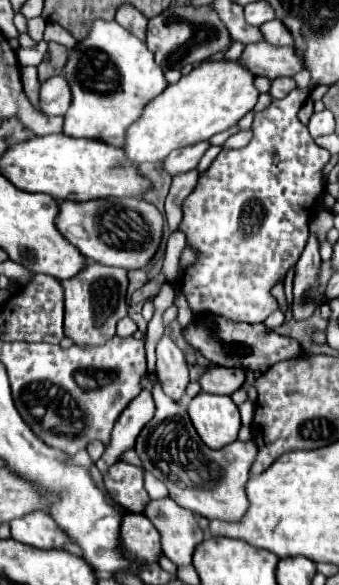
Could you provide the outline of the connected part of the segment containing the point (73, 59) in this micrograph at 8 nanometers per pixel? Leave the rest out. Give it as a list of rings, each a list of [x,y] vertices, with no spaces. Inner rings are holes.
[[[93,19],[87,21],[85,27],[87,37],[69,51],[63,67],[63,75],[73,95],[63,117],[63,133],[121,147],[121,143],[125,143],[127,127],[141,115],[141,107],[167,87],[167,81],[145,43],[117,21]]]

